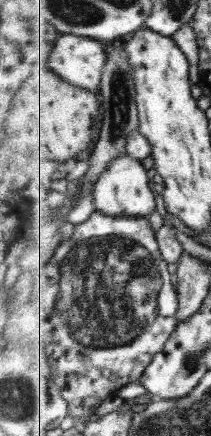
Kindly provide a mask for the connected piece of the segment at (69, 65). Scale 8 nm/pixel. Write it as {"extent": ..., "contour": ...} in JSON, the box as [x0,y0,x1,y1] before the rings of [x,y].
{"extent":[47,33,108,90],"contour":[[[57,33],[47,68],[75,86],[97,90],[108,62],[98,39],[71,33]]]}

